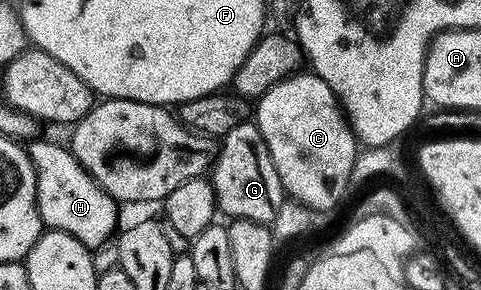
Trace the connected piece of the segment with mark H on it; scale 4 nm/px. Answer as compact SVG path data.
M37 137L27 144L26 150L36 170L36 208L40 222L53 231L65 231L89 249L97 249L116 231L118 203L96 183L67 146L59 147L45 137Z

